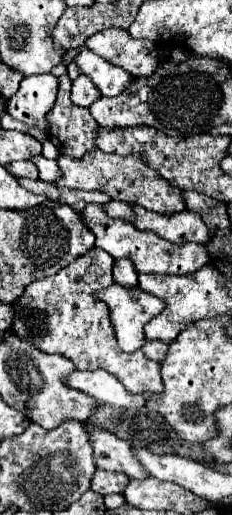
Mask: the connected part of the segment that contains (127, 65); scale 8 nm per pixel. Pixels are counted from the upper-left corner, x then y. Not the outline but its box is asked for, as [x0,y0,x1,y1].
[84,28,158,76]

